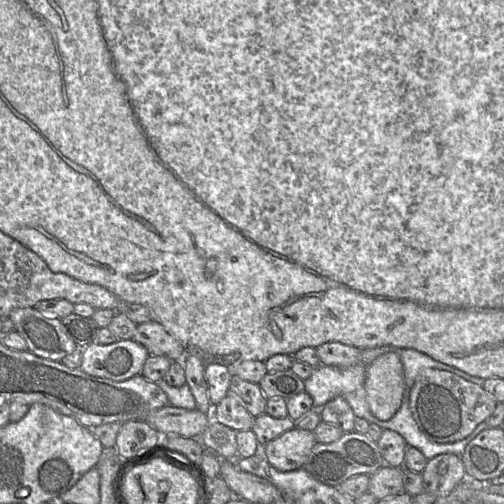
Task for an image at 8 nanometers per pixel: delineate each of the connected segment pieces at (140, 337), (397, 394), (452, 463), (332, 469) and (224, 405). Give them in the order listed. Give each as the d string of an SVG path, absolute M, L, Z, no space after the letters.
M156 321L137 324L132 339L142 344L152 356L164 356L172 361L180 361L186 355L183 345Z
M384 353L367 367L364 382L371 413L381 421L390 420L404 398L403 364L398 354Z
M441 454L428 460L421 473L424 491L439 496L448 495L467 476L461 456Z
M353 431L343 433L338 440L332 443L316 443L302 468L322 484L337 487L353 476L372 475L383 465L385 464L377 443L366 434Z
M228 394L212 409L212 419L236 432L251 430L255 417L233 395Z

